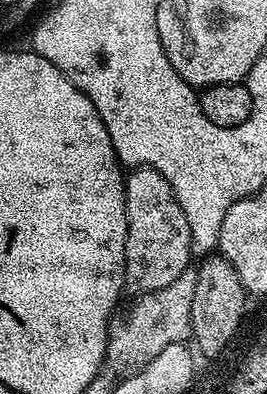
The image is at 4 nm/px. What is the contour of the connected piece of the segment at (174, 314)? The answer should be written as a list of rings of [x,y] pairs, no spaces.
[[[189,267],[180,274],[175,282],[160,290],[140,293],[125,319],[119,316],[110,319],[106,359],[111,366],[143,366],[161,356],[169,345],[188,341],[192,332],[191,301],[195,296],[197,272]]]

